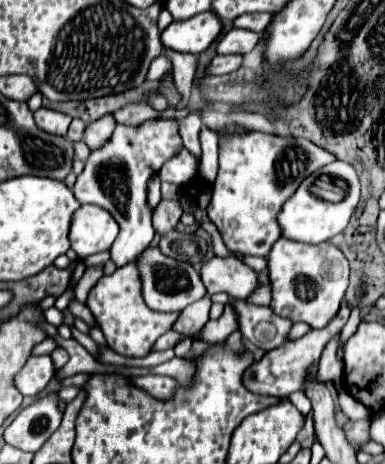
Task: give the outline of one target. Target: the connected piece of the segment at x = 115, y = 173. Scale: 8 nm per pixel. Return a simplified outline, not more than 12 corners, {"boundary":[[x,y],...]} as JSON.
{"boundary":[[177,121],[117,125],[73,187],[119,223],[129,263],[155,229],[147,181],[177,155]]}

